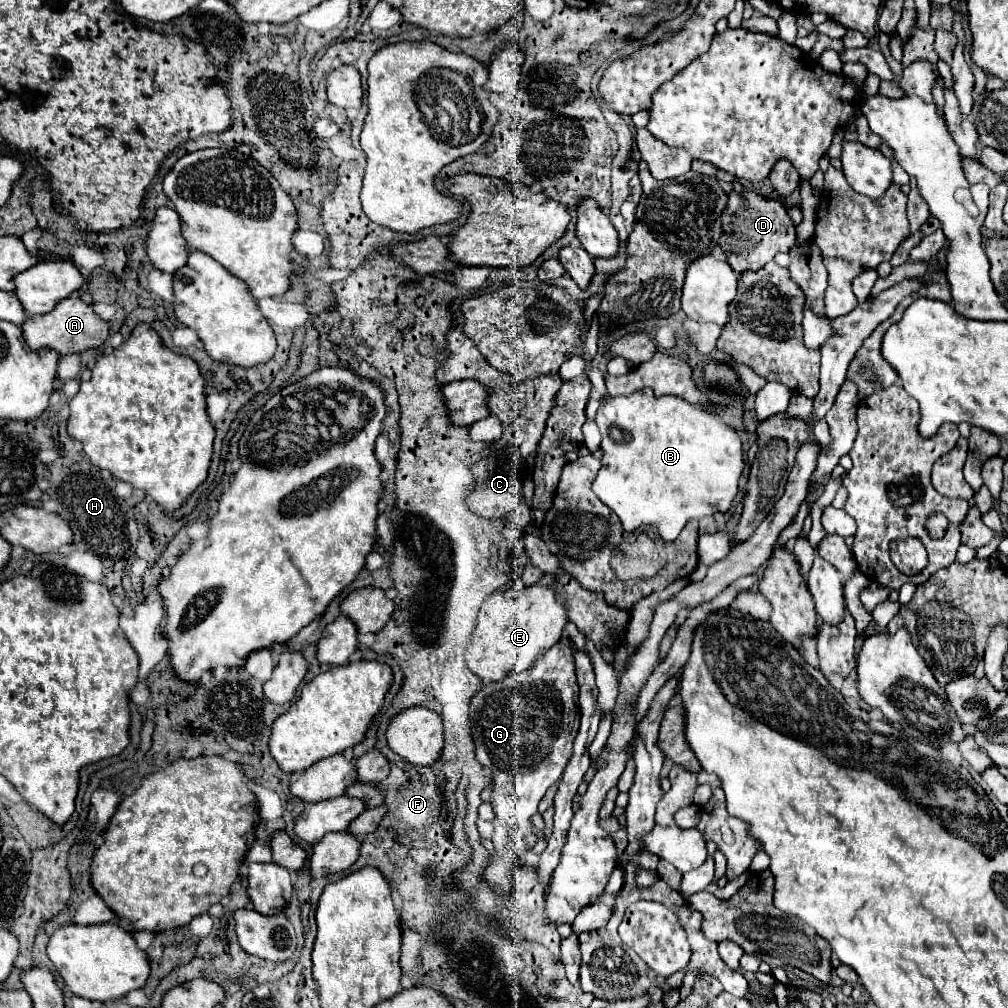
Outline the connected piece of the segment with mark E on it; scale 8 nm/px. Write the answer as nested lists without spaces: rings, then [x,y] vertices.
[[[533,584],[523,590],[511,588],[495,592],[479,610],[477,626],[465,650],[465,664],[483,682],[499,682],[513,668],[515,672],[523,672],[559,642],[565,622],[565,608],[555,600],[555,590],[551,586]]]

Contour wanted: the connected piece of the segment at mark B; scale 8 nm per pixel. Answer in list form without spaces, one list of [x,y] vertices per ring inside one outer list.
[[[651,388],[631,396],[607,398],[595,418],[601,430],[601,470],[593,482],[593,492],[621,520],[625,532],[653,526],[663,540],[675,540],[693,518],[703,518],[715,510],[727,512],[739,490],[739,476],[745,466],[737,432],[713,412],[685,402],[679,396],[655,396]]]

